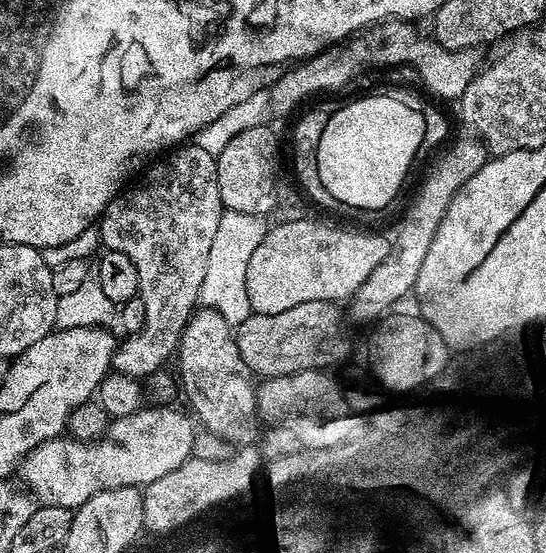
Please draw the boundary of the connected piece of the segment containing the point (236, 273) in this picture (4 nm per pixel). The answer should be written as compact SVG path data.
M236 212L236 220L224 220L224 224L218 222L218 231L214 233L214 243L210 245L210 259L206 261L206 278L202 278L199 303L205 309L220 314L230 326L246 322L246 318L253 313L250 298L246 298L246 266L250 266L250 258L254 255L254 250L258 250L262 238L266 238L269 227L269 221L265 217L241 212Z

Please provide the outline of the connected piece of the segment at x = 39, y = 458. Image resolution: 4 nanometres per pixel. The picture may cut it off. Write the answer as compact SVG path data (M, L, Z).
M142 406L134 414L115 417L107 425L103 436L94 440L73 440L61 434L54 440L41 440L37 448L29 448L19 461L19 483L43 506L58 506L75 510L94 494L107 488L134 488L145 486L176 470L192 458L192 442L198 433L192 428L194 420L187 411L179 412L172 406Z

